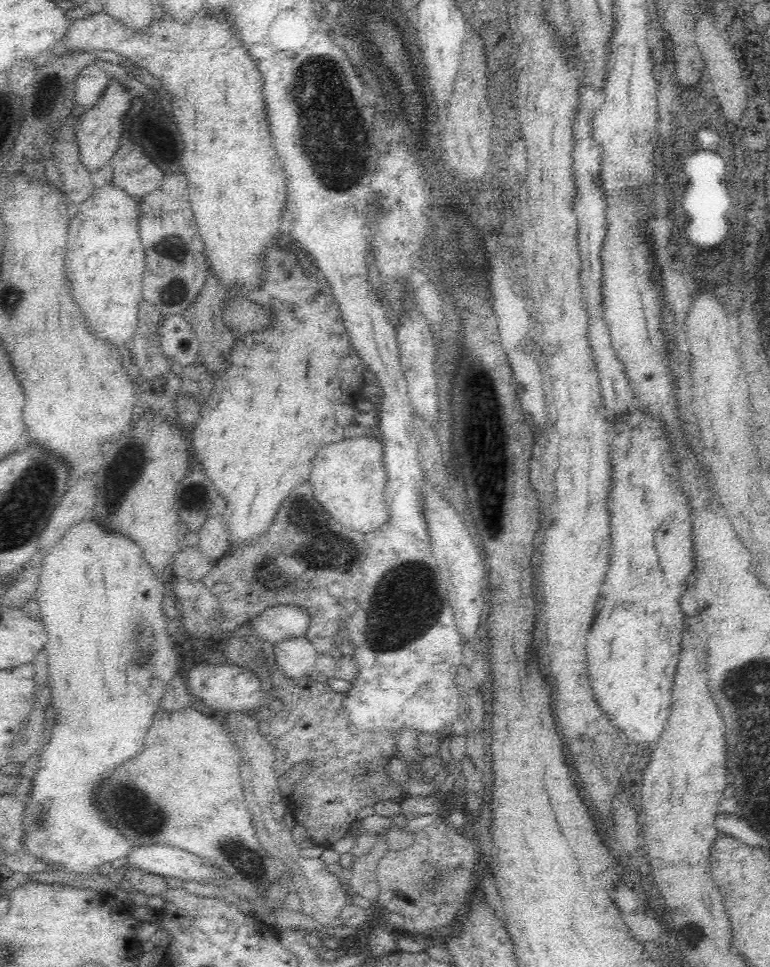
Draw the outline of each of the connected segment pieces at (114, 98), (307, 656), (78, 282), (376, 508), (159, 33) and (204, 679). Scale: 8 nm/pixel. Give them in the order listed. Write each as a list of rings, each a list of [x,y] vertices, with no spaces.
[[[112,80],[104,90],[102,98],[98,104],[79,117],[79,122],[75,127],[76,143],[78,143],[78,161],[90,171],[90,173],[100,170],[114,156],[114,153],[122,145],[120,136],[124,130],[124,116],[130,108],[130,100],[134,93],[126,93],[126,87]]]
[[[306,637],[281,640],[274,647],[274,662],[289,680],[300,680],[311,674],[319,654]]]
[[[112,182],[96,189],[78,206],[78,214],[70,222],[66,246],[66,278],[70,280],[70,294],[82,308],[88,330],[116,349],[130,346],[134,340],[139,304],[143,300],[145,248],[138,236],[139,204],[139,200],[126,195]]]
[[[374,432],[370,434],[374,434],[374,438],[348,438],[320,448],[310,472],[310,484],[322,508],[342,526],[363,535],[376,530],[388,520],[388,510],[382,500],[386,486],[382,444],[376,440],[378,435]]]
[[[200,10],[196,20],[184,26],[164,14],[162,20],[152,20],[147,31],[142,33],[118,23],[116,19],[102,12],[71,21],[60,42],[64,47],[62,55],[83,52],[96,54],[98,50],[116,52],[145,67],[168,90],[176,124],[184,140],[182,168],[187,176],[191,210],[204,242],[204,261],[229,294],[236,287],[239,292],[236,294],[249,300],[249,292],[259,289],[263,283],[268,252],[274,244],[280,243],[276,230],[284,212],[287,176],[284,176],[282,162],[274,148],[266,118],[262,75],[256,61],[246,54],[246,48],[238,44],[236,34],[230,32],[226,18],[204,18],[204,10]]]
[[[206,662],[196,664],[188,674],[187,686],[193,698],[200,698],[202,703],[212,707],[212,709],[216,708],[216,712],[255,714],[264,703],[264,694],[258,676],[250,670],[236,665],[218,664],[211,666]]]

